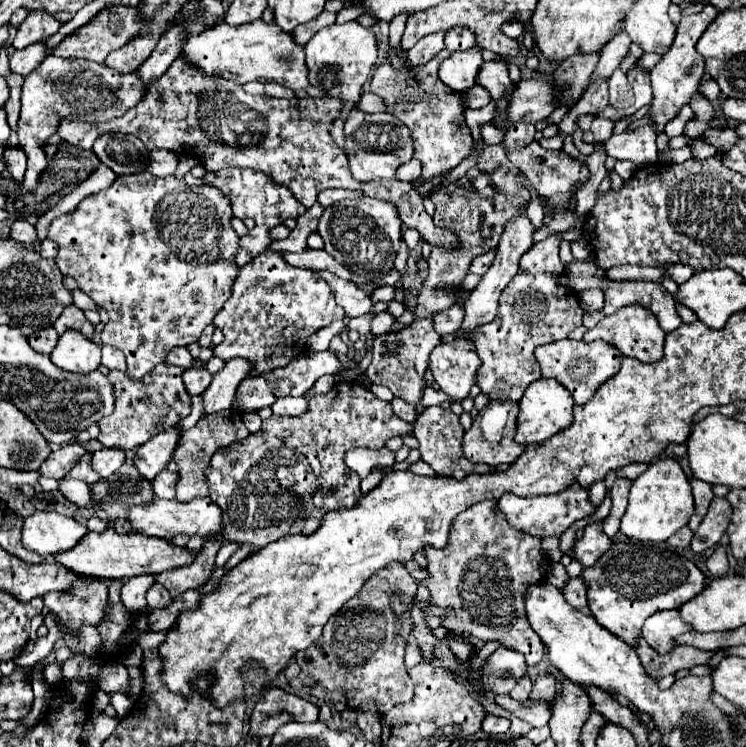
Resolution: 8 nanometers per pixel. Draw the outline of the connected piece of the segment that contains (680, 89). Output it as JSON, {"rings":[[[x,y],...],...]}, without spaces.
{"rings":[[[705,5],[701,13],[693,13],[693,15],[685,15],[677,27],[677,37],[671,45],[671,49],[665,53],[665,57],[661,57],[661,61],[653,67],[651,71],[651,83],[653,83],[653,105],[651,105],[651,113],[653,113],[653,123],[657,123],[657,131],[661,133],[665,123],[671,121],[681,105],[689,103],[691,95],[697,91],[699,81],[703,77],[703,69],[705,63],[701,57],[697,57],[695,51],[695,43],[699,41],[699,37],[703,35],[703,31],[709,27],[709,23],[719,15],[717,7],[713,5]]]}

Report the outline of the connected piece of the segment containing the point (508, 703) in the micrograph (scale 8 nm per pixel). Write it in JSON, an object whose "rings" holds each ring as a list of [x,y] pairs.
{"rings":[[[497,695],[495,703],[499,707],[503,707],[505,711],[509,711],[511,715],[515,715],[517,719],[531,723],[533,727],[543,727],[549,723],[549,715],[551,715],[551,705],[547,703],[533,703],[533,701],[515,701],[509,695]]]}

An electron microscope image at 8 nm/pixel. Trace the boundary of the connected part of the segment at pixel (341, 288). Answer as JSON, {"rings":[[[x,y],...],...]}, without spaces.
{"rings":[[[317,271],[331,287],[333,291],[333,297],[337,301],[339,307],[343,307],[343,311],[349,315],[349,317],[359,317],[363,313],[369,313],[373,303],[369,299],[369,295],[365,291],[359,291],[353,283],[349,281],[343,281],[343,279],[337,279],[337,275],[329,273],[329,271]]]}

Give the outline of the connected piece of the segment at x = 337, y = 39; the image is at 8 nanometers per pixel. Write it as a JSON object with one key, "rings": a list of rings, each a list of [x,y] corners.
{"rings":[[[349,21],[343,25],[329,25],[317,31],[311,41],[305,45],[307,67],[309,67],[309,83],[311,87],[321,89],[325,95],[337,97],[345,103],[341,117],[331,125],[331,135],[335,137],[337,145],[343,147],[343,121],[347,119],[349,111],[359,103],[363,93],[363,85],[369,79],[373,67],[377,65],[377,41],[371,29],[359,25],[357,21]]]}

